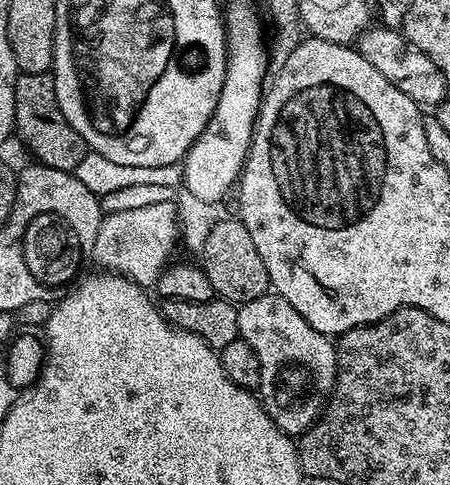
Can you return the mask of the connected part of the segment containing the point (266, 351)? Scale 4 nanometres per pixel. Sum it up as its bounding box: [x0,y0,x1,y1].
[238,294,338,438]

